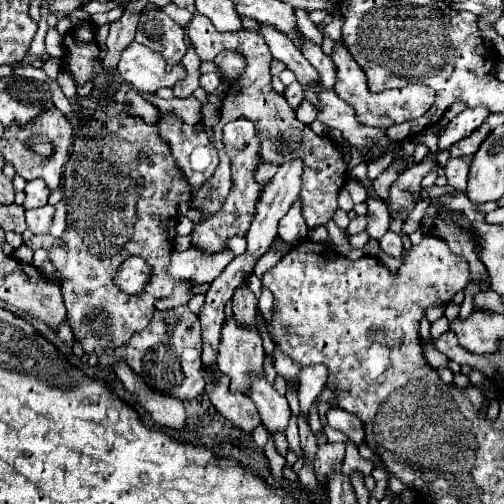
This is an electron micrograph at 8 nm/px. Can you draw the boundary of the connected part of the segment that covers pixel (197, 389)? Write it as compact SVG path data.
M177 306L177 308L165 310L165 312L155 312L149 326L145 326L141 332L135 332L123 346L115 348L115 352L111 356L101 358L101 364L105 364L105 360L111 364L115 358L123 358L157 392L169 394L169 396L179 398L179 400L191 400L191 398L197 398L197 396L203 394L203 378L199 374L199 366L201 366L201 330L199 330L199 320L189 310L189 306Z

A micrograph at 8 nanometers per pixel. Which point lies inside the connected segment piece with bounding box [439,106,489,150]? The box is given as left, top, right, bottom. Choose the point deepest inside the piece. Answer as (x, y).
(470, 119)

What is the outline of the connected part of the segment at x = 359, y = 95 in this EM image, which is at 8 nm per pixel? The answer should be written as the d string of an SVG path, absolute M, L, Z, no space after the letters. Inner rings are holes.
M343 40L335 42L335 48L331 52L331 60L333 60L335 68L337 68L337 82L333 86L335 94L339 94L339 98L343 98L349 106L353 106L355 116L365 126L389 128L391 124L401 124L401 122L407 122L407 120L423 116L433 104L435 92L429 86L419 86L419 84L411 84L411 86L405 86L401 90L383 90L379 94L371 94L367 90L367 78L363 78L363 70L351 58L351 54L349 54L349 50L347 50Z

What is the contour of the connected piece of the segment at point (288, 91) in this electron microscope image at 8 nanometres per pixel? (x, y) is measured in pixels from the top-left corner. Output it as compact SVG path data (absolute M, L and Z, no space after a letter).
M299 82L289 84L289 86L285 88L283 96L285 96L285 100L289 102L291 108L297 108L297 106L303 102L303 88L301 88L301 84L299 84Z

